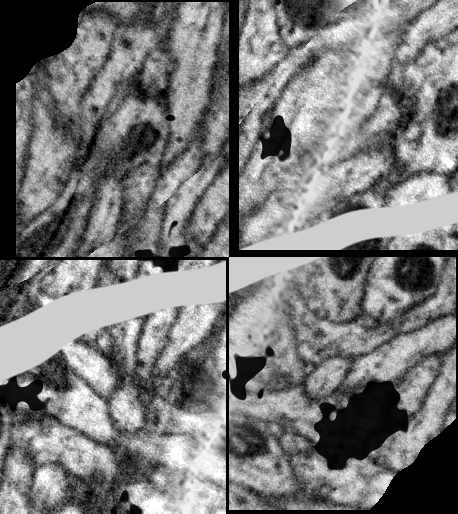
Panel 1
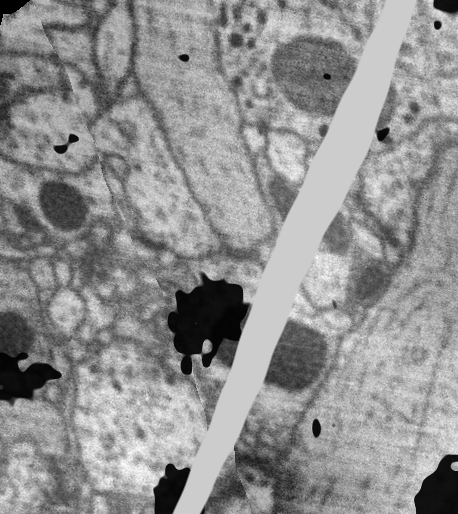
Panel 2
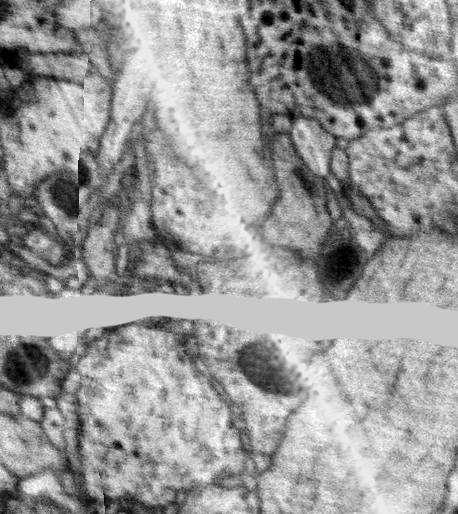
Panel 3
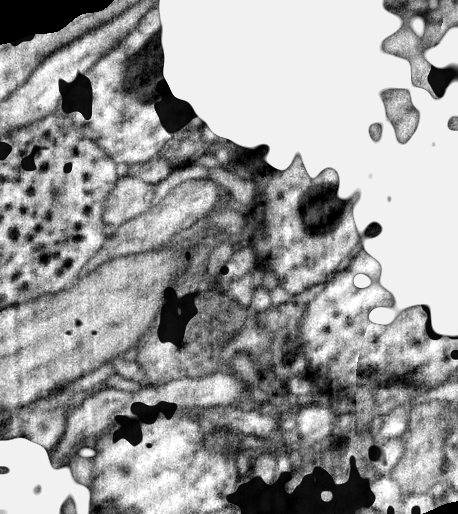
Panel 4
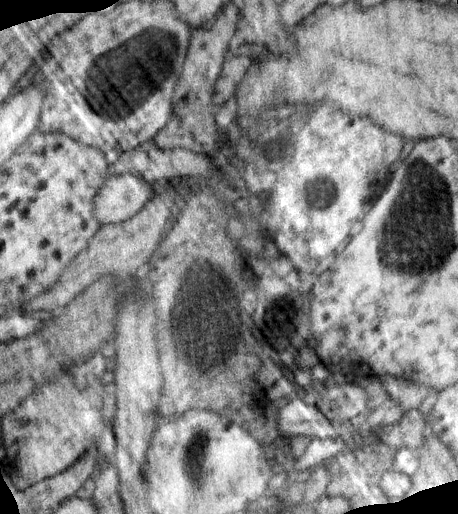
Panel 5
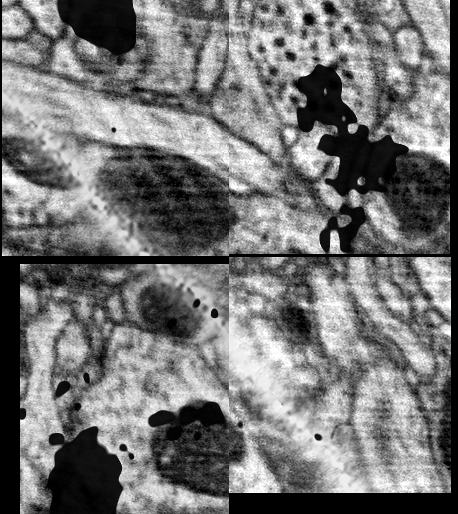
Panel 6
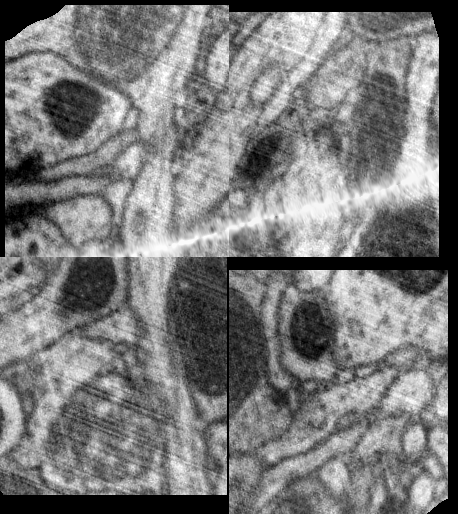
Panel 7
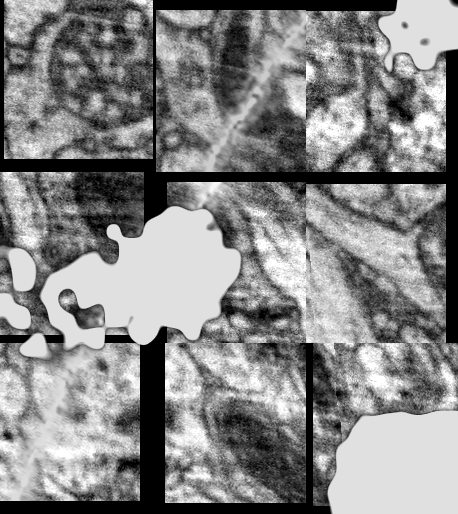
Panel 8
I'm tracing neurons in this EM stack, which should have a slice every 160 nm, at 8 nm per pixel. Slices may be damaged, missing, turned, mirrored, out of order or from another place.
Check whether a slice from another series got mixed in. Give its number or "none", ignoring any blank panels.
1

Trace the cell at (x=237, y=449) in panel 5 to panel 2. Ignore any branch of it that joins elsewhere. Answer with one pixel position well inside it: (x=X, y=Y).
(x=64, y=131)

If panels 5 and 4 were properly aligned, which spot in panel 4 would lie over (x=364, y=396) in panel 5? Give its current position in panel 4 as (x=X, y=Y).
(x=347, y=423)

